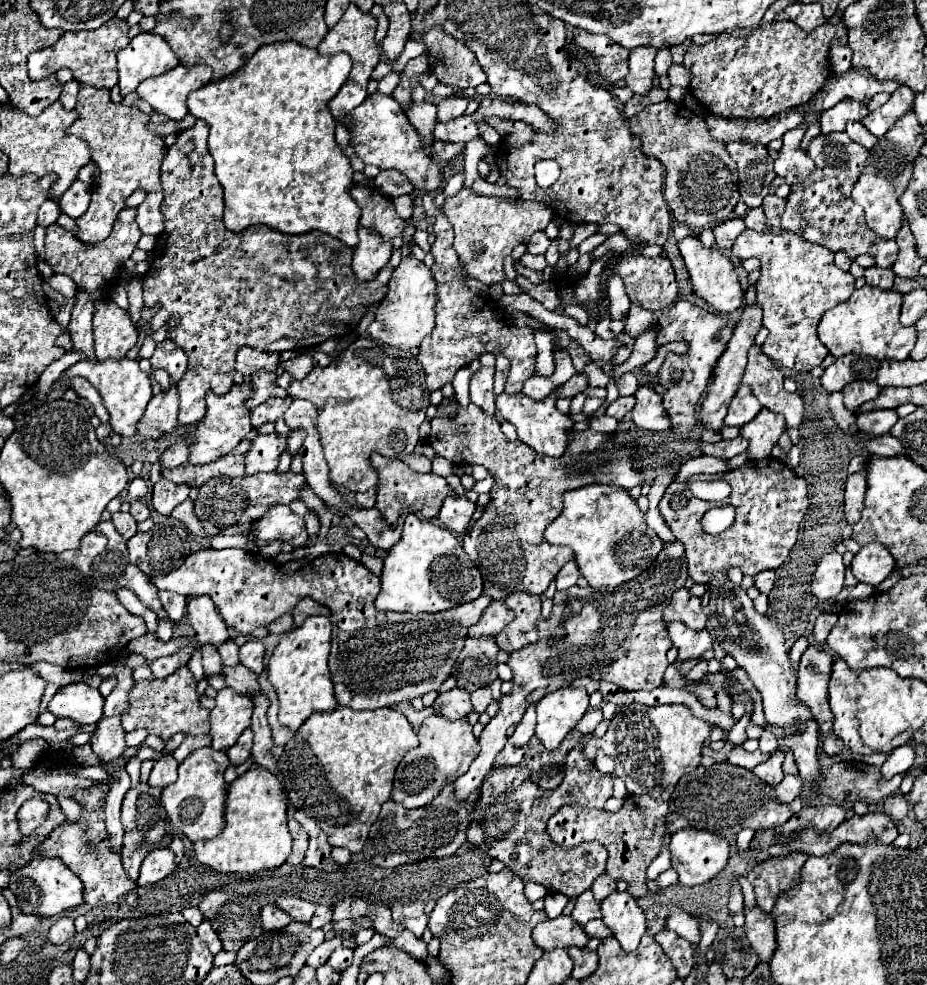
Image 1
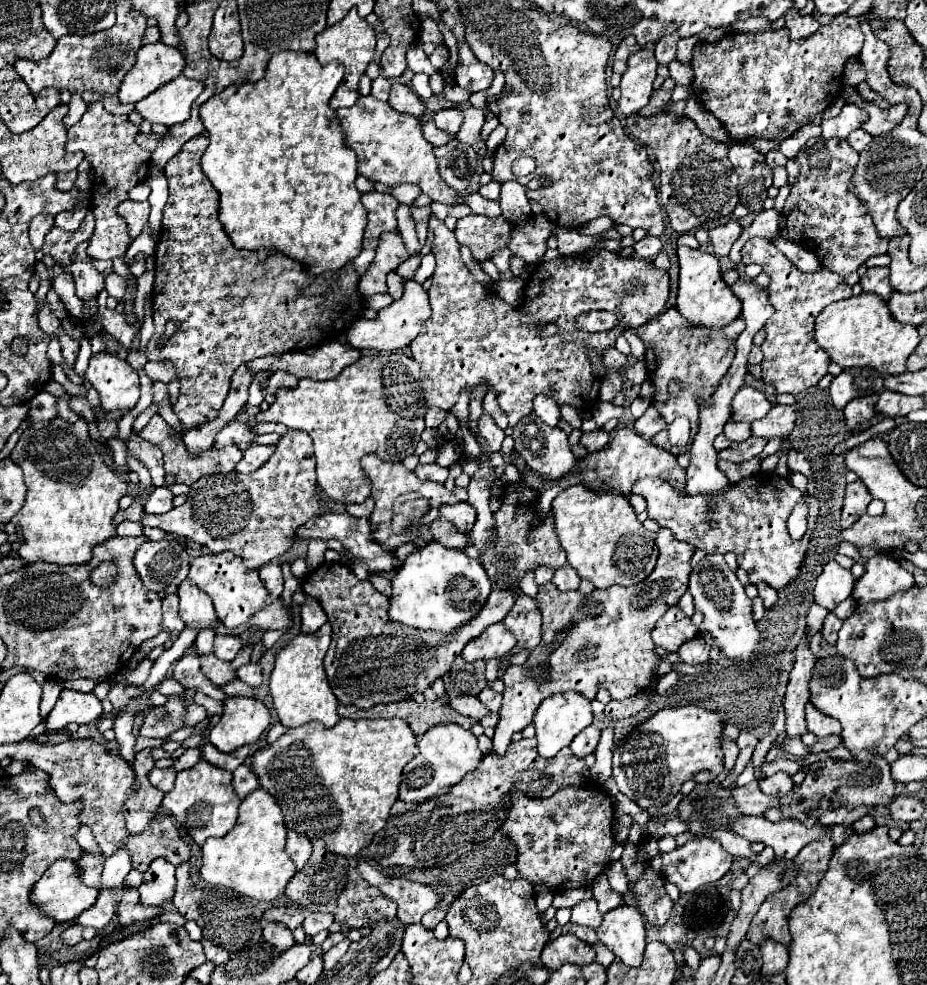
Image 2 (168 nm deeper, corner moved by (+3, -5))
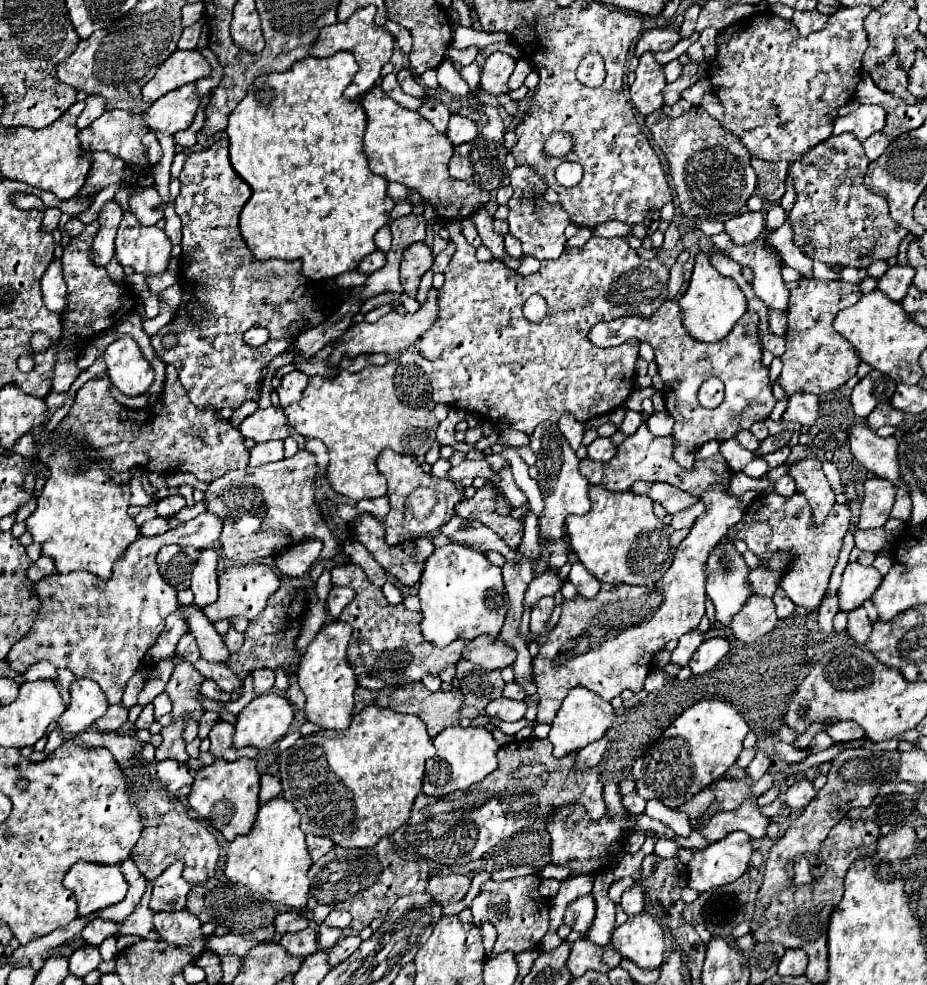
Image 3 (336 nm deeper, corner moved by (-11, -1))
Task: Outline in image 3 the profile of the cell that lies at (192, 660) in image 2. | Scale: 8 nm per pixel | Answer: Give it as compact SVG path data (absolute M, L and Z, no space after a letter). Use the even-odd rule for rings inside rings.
M205 679L205 681L199 685L199 691L201 691L205 697L213 699L213 701L229 701L229 695L227 695L225 691L221 691L221 689L217 687L217 683L211 681L211 679Z

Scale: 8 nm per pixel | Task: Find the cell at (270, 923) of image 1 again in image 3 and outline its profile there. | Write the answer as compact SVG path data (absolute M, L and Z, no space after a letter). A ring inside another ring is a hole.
M307 927L299 933L285 933L279 945L295 957L307 957L317 951L317 931L313 927Z

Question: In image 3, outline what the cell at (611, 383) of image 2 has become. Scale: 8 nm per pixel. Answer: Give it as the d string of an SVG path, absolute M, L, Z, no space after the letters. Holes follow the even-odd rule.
M625 409L625 419L623 419L623 425L621 425L621 431L625 435L631 435L637 431L637 427L643 423L643 417L641 413L637 411L631 411L631 409Z

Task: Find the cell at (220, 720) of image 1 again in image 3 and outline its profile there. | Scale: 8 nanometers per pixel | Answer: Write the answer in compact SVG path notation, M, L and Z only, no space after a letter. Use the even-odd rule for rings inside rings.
M267 693L255 697L237 715L233 745L267 749L283 735L293 721L293 705L283 695Z

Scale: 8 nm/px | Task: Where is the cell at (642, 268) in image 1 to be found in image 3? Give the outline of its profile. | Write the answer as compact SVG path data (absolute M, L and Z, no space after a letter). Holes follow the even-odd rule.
M459 221L445 223L445 227L457 251L447 265L445 283L439 289L439 317L419 343L421 355L433 363L433 401L477 413L491 421L507 419L513 429L527 435L547 419L559 421L563 411L585 423L591 417L621 407L635 387L633 365L639 349L633 347L633 341L611 349L599 349L587 339L587 333L599 321L611 321L623 315L651 317L655 309L669 299L669 269L659 259L641 259L623 237L591 237L583 247L567 247L557 261L541 261L541 269L535 275L521 277L499 259L493 263L479 263L475 259L475 249L461 233ZM533 293L539 293L547 301L547 315L539 325L529 323L521 313L523 303Z

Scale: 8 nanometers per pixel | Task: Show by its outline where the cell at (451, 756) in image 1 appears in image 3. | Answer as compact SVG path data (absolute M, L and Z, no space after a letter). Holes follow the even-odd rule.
M449 727L433 739L437 749L437 761L425 763L425 777L423 777L423 793L433 797L443 797L453 791L461 791L471 787L473 783L483 781L495 767L497 767L497 749L493 735L485 727Z

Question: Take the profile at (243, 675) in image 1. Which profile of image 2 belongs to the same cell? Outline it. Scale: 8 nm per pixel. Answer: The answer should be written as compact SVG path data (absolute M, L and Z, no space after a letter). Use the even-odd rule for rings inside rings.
M209 653L209 655L199 655L199 659L201 659L201 669L203 669L203 673L205 673L215 685L221 687L221 685L225 685L225 683L229 683L229 681L235 679L235 671L231 669L229 661L217 659L213 653Z

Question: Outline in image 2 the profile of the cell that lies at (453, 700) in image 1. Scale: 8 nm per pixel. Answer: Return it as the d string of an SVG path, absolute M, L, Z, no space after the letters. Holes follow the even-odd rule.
M471 695L451 699L451 707L457 709L461 715L471 717L471 719L475 719L475 721L479 721L479 719L485 717L485 715L489 715L489 709L487 709L477 697L471 697Z

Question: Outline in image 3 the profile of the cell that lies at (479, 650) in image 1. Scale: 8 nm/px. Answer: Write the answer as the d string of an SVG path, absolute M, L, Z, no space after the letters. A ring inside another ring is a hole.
M461 659L457 665L457 681L465 697L459 713L467 719L475 719L489 701L501 697L501 691L505 687L501 671L479 669L479 665L471 665L467 659Z

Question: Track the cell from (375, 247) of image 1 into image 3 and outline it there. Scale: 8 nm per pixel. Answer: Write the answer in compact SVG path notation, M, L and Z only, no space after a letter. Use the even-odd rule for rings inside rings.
M411 243L403 251L403 261L401 261L401 285L409 297L415 299L419 279L423 273L431 267L433 255L431 249L425 243Z

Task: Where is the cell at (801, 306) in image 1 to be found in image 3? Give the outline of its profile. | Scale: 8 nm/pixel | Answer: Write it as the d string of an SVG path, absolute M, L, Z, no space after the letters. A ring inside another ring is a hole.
M803 277L797 283L799 287L793 289L789 297L785 335L787 351L781 355L783 371L779 375L779 383L787 395L819 395L841 387L857 371L859 355L853 351L851 343L833 329L831 323L841 309L855 305L863 293L857 283L853 285L845 281L815 281L813 277Z

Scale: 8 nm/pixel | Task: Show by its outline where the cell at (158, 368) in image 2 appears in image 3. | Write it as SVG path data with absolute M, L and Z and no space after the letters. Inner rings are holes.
M167 365L163 397L147 409L125 409L109 395L109 379L95 377L77 391L75 403L59 423L59 429L61 433L79 437L87 447L97 449L103 459L111 461L115 471L127 471L131 467L165 475L183 471L193 473L199 481L211 483L229 469L243 469L249 463L249 449L243 445L239 429L231 427L229 421L217 419L215 413L215 409L197 409L191 405L175 367Z

